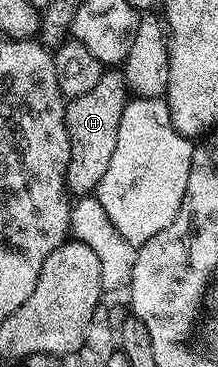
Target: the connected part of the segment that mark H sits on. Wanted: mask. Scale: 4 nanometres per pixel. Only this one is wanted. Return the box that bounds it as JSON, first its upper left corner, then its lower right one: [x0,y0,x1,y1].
[65,68,130,195]

